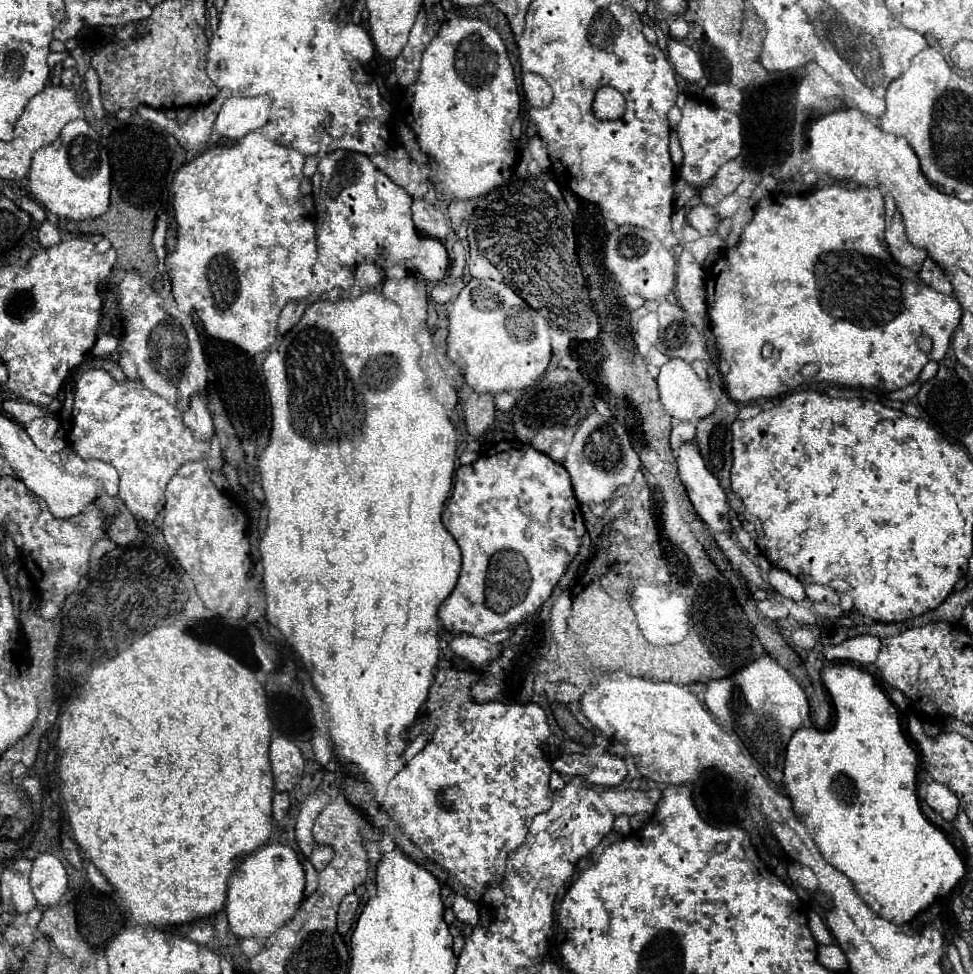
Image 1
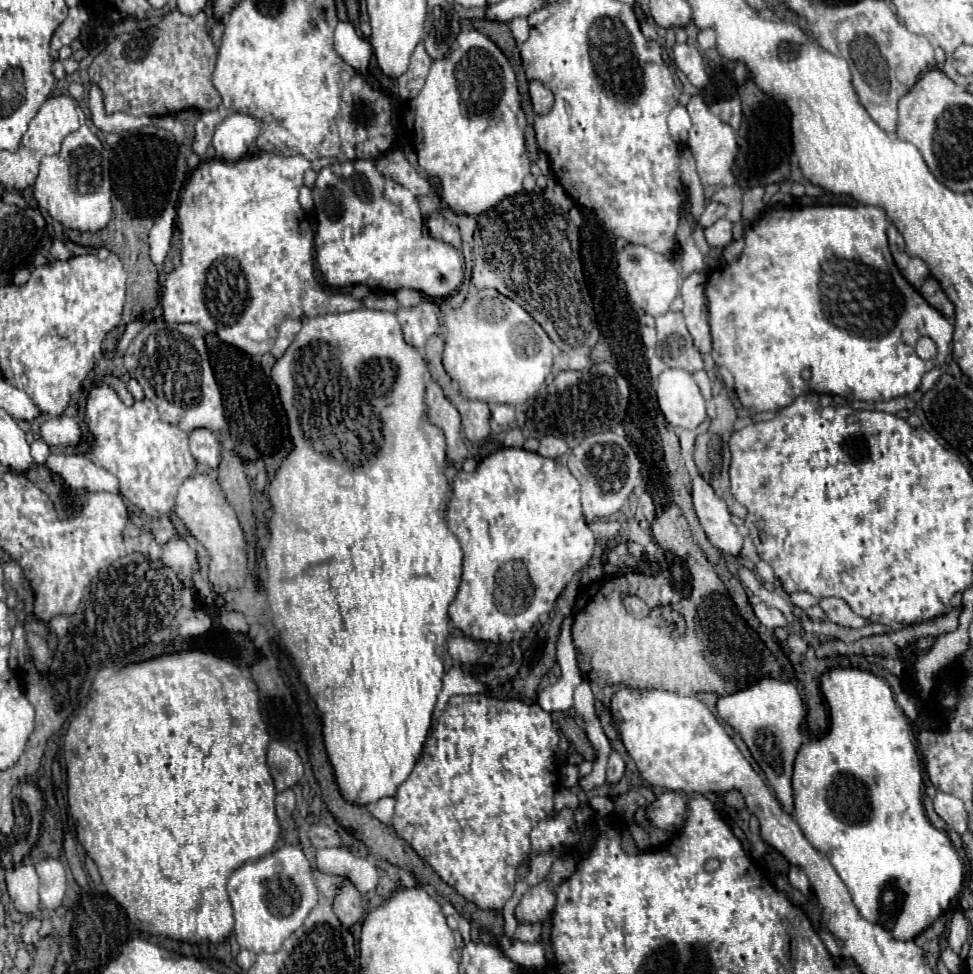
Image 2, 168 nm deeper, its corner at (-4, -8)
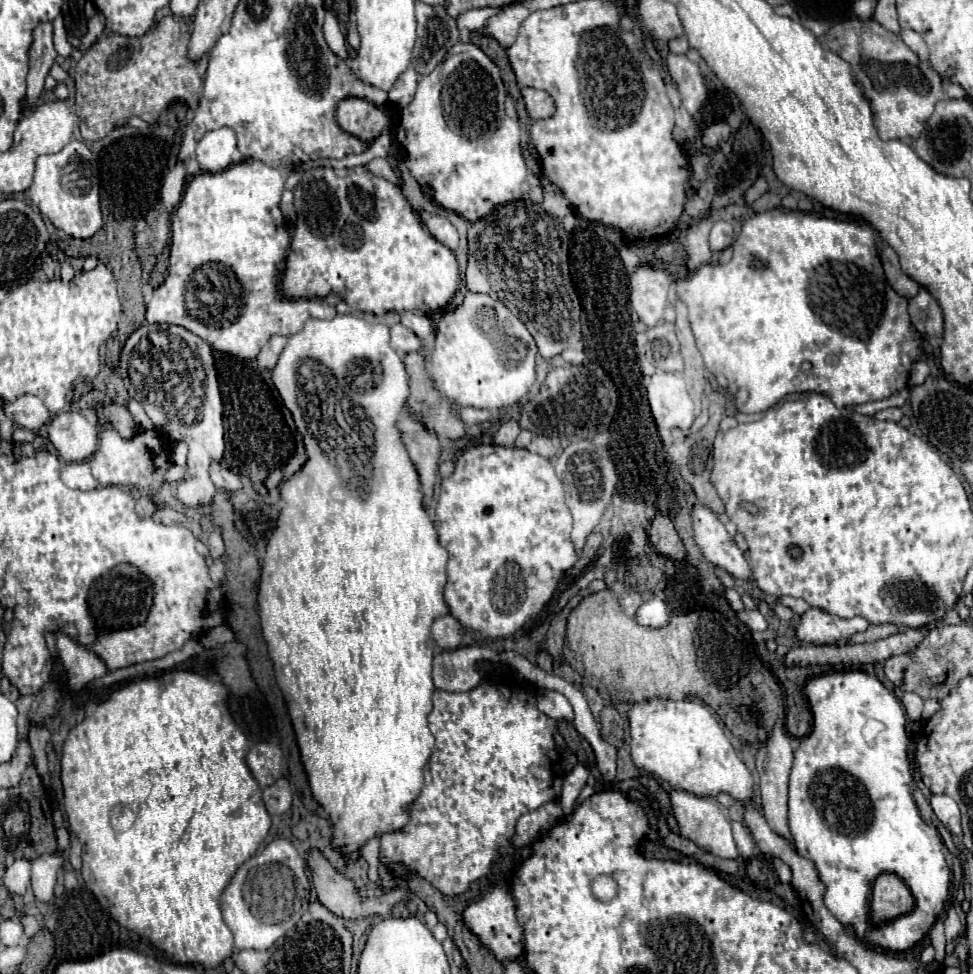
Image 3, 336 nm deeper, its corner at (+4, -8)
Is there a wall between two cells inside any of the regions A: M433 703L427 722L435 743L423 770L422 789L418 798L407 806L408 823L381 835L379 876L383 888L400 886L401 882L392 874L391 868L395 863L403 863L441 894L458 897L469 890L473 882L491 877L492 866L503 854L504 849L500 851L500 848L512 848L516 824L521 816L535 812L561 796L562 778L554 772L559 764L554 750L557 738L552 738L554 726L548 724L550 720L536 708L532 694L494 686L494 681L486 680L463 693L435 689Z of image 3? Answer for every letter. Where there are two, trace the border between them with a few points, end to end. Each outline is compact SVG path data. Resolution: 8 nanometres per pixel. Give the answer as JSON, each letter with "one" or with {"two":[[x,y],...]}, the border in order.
{"A":"one"}

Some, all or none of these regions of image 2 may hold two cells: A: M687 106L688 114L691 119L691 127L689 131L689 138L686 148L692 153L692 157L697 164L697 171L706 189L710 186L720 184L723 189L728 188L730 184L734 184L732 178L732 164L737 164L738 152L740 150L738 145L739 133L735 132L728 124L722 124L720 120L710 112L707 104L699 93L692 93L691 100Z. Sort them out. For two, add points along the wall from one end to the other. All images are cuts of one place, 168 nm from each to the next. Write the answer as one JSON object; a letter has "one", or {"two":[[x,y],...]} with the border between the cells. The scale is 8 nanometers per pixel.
{"A":"one"}

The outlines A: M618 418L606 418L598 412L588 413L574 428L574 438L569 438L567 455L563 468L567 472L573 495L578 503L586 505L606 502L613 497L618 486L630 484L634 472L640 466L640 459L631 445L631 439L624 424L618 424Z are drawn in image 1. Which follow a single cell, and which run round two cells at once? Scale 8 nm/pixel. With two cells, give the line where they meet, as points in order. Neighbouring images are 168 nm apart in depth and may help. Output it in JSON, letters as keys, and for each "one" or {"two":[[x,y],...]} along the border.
{"A":"one"}

